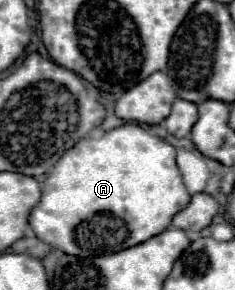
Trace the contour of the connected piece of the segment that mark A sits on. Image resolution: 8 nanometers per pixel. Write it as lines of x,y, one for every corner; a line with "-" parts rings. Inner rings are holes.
122,124
100,138
82,138
78,146
72,146
66,154
62,154
58,166
54,166
42,186
42,200
30,212
30,226
34,234
52,248
88,258
114,254
160,234
168,228
172,216
186,208
188,202
190,194
176,166
176,148
162,138
148,134
138,124

